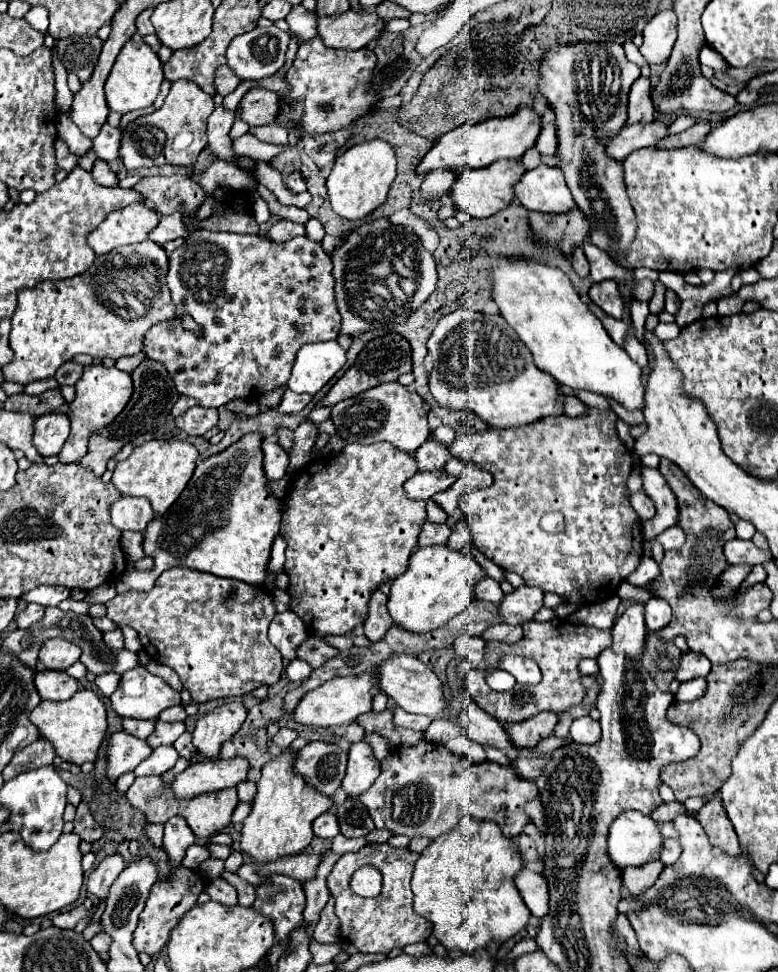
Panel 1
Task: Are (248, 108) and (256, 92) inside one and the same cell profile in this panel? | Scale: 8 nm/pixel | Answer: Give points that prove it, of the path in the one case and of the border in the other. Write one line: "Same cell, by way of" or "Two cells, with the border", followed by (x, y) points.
Same cell, by way of (245, 103)

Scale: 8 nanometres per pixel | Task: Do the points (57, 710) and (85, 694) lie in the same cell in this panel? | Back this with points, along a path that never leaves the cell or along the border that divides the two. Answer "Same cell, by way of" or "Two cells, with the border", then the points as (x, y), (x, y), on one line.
Same cell, by way of (71, 704)

